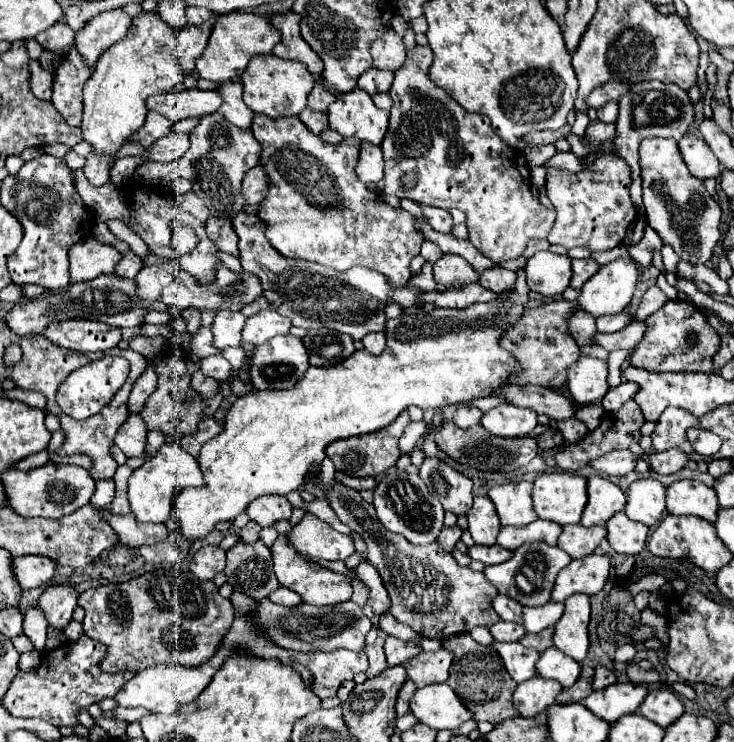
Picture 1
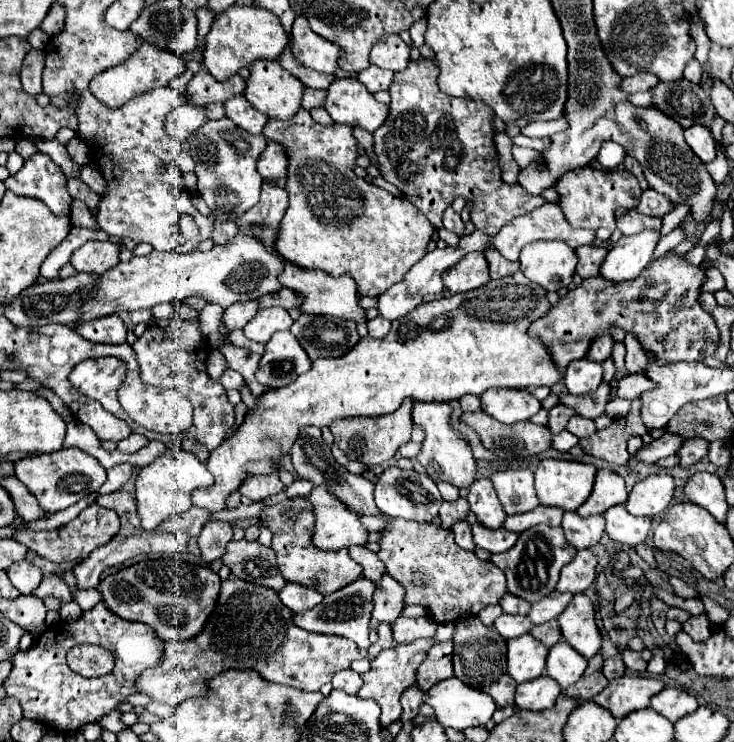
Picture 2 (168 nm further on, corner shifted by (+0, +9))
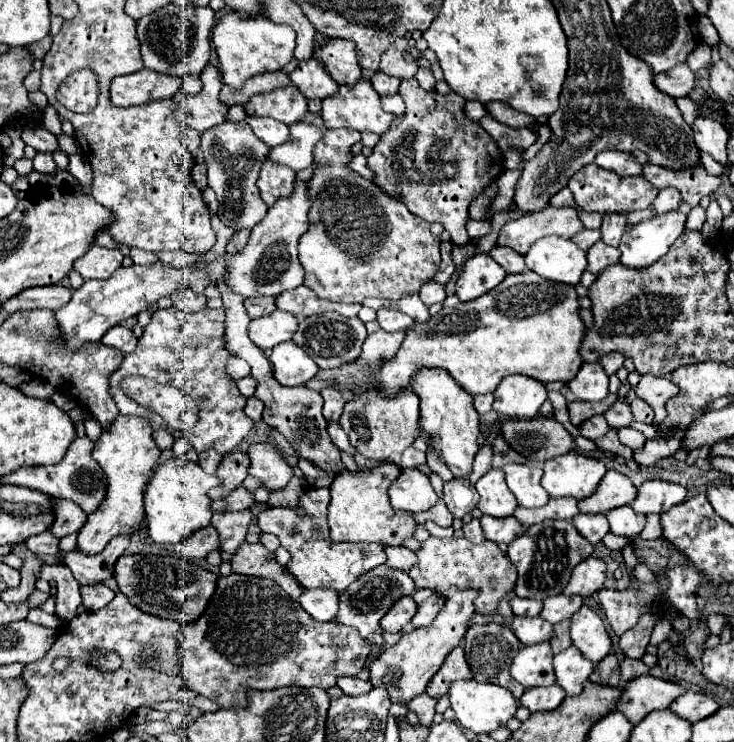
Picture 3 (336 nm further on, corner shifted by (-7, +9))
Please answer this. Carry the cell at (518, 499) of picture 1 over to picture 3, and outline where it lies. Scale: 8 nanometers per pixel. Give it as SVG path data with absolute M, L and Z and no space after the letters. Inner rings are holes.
M505 465L505 479L513 495L517 497L517 503L521 507L541 507L549 501L549 493L541 487L541 467L531 465Z

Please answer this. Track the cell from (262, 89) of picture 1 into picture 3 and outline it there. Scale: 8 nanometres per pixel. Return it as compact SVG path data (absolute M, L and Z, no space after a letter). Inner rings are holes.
M283 87L251 97L251 101L245 105L245 111L251 117L271 117L281 123L293 125L307 113L307 99L303 97L303 93L299 93L299 89Z

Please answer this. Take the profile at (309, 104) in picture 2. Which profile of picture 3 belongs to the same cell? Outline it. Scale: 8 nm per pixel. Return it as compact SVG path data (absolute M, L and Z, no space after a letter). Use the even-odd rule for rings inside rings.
M315 57L301 61L289 77L307 99L325 99L339 89L337 81L333 81L333 77L327 73L327 69L323 69L323 65L319 65L319 61L315 61Z

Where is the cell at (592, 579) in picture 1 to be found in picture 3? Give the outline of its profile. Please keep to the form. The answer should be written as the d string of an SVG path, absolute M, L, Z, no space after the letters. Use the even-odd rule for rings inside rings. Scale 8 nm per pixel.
M587 557L587 561L581 561L575 567L575 573L571 575L571 581L563 589L563 595L579 595L589 597L595 591L599 591L605 583L605 561L597 557Z

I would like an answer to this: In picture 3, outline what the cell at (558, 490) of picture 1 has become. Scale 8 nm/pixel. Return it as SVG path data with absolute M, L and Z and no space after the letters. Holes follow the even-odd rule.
M569 451L565 455L551 457L545 461L543 469L545 475L541 479L541 485L551 497L569 495L575 499L589 497L607 473L603 461L587 457L579 451Z

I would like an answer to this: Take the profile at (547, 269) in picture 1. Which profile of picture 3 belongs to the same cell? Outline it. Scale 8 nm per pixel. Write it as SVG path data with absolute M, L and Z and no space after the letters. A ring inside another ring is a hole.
M543 237L525 255L527 269L539 273L545 279L577 285L587 269L585 251L581 251L571 239Z

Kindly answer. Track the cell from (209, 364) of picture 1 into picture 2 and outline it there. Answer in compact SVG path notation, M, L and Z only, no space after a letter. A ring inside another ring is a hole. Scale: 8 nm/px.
M226 367L224 373L222 373L222 377L220 377L220 383L222 383L224 389L240 389L242 383L244 383L244 379L240 377L240 373L236 373L234 369Z

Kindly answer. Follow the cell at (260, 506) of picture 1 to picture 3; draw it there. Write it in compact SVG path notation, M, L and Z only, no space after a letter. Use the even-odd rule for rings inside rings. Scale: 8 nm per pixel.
M273 443L251 445L247 455L251 457L251 475L257 477L269 491L283 489L294 476L292 467Z

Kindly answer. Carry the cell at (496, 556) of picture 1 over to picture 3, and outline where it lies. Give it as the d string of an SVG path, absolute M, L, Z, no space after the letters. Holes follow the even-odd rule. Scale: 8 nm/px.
M483 515L479 521L481 521L481 529L487 535L487 539L495 541L495 543L511 543L525 531L525 527L519 525L519 521L515 521L515 517L495 519L491 515Z

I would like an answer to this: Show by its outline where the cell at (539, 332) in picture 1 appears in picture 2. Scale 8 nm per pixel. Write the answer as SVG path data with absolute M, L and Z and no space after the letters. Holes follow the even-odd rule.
M664 255L652 267L644 269L636 281L626 281L624 285L614 285L602 277L590 277L582 281L580 287L568 291L568 295L552 305L544 317L536 319L528 335L542 341L560 373L564 373L570 361L586 355L594 337L610 331L614 325L624 331L634 331L644 349L668 363L700 361L712 355L718 343L714 319L698 303L702 281L704 271L688 265L684 257L676 255Z

